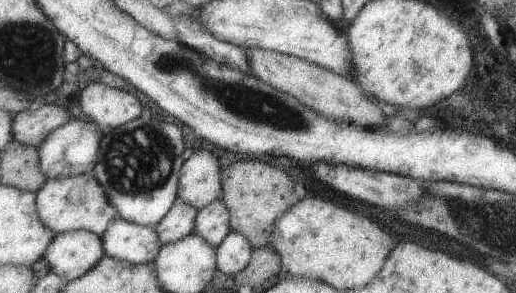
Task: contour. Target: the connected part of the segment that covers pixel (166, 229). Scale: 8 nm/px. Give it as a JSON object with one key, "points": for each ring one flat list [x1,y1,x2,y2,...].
{"points":[[181,200,176,201,169,213,153,226,161,245,175,243,195,231,198,209]]}

